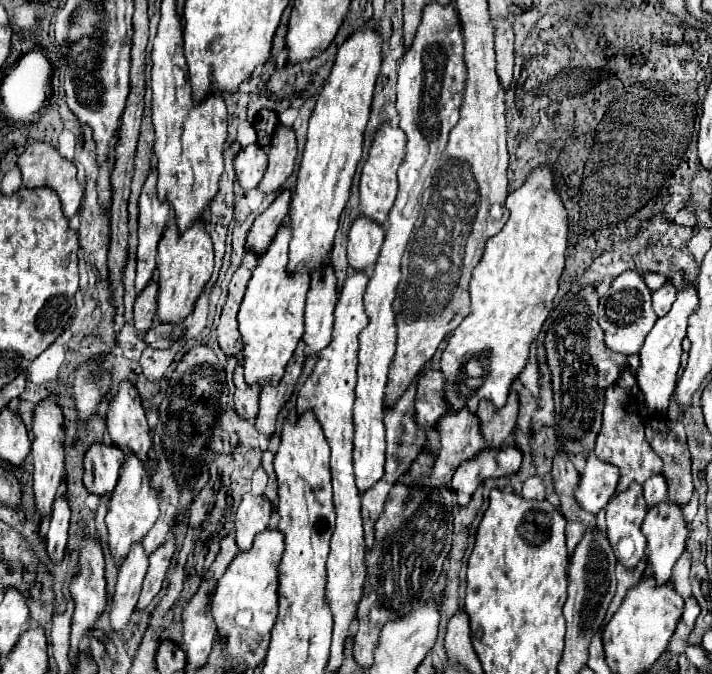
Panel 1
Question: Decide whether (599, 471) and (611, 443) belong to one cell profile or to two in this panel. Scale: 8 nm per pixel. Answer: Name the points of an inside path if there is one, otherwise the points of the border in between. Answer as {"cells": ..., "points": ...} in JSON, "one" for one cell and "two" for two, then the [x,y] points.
{"cells":"two","points":[[594,453],[599,460],[619,467],[620,478],[616,493]]}

